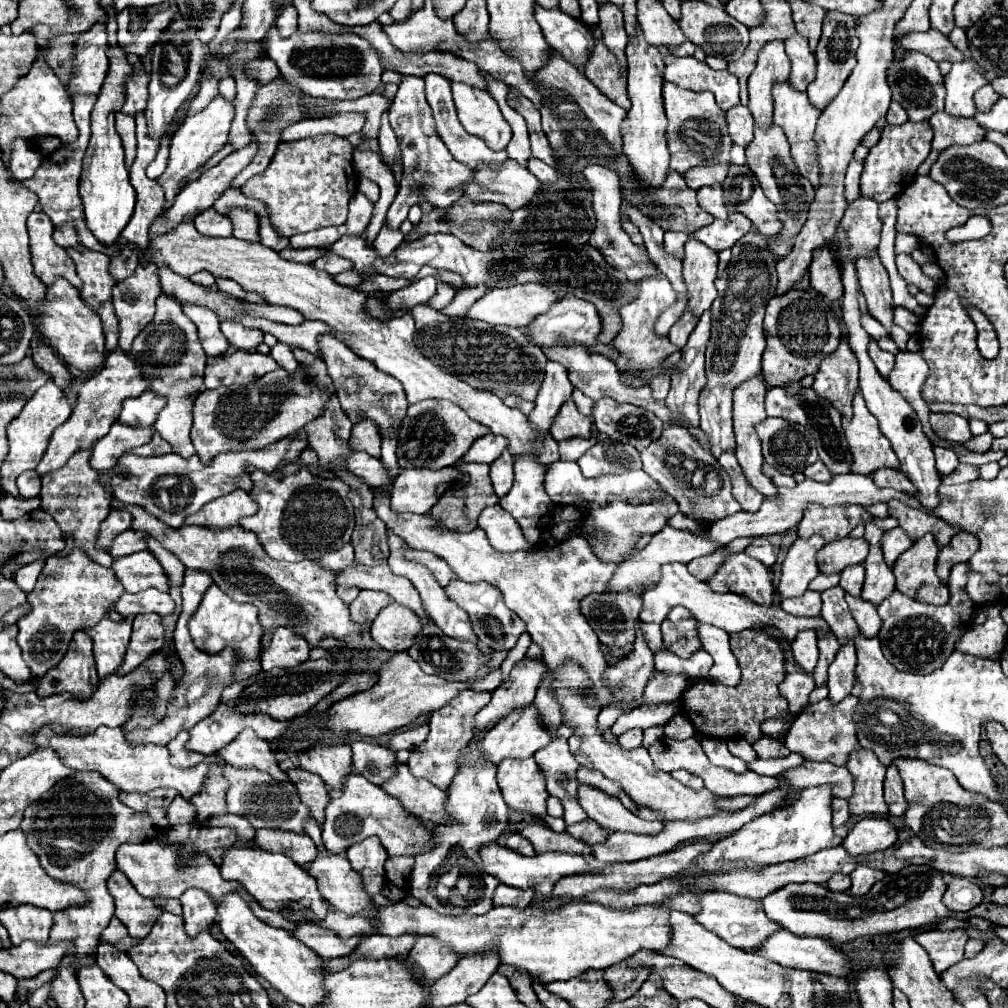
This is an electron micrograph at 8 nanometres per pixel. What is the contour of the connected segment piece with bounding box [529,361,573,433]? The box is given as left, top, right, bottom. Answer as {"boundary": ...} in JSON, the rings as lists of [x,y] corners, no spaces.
{"boundary":[[[547,361],[547,371],[545,371],[545,381],[543,387],[535,399],[535,409],[529,415],[529,421],[537,427],[537,431],[547,433],[551,427],[553,417],[557,415],[559,407],[571,399],[573,385],[567,379],[565,367],[557,361]]]}

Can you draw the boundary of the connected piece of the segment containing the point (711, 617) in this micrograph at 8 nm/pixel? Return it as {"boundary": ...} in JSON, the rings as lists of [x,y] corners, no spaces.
{"boundary":[[[669,563],[663,567],[661,573],[661,581],[653,587],[647,589],[643,593],[643,611],[641,611],[641,621],[643,623],[661,623],[665,619],[665,615],[671,611],[671,607],[675,605],[683,605],[687,607],[693,617],[701,623],[709,623],[715,625],[727,633],[739,633],[745,629],[753,629],[753,627],[775,627],[783,633],[783,637],[787,641],[793,641],[797,637],[797,633],[801,631],[817,631],[817,633],[829,633],[829,625],[819,619],[819,617],[795,617],[785,613],[781,607],[761,607],[757,603],[753,603],[749,597],[741,597],[735,593],[715,593],[711,591],[711,587],[707,583],[697,581],[693,575],[689,575],[687,567],[681,563]]]}

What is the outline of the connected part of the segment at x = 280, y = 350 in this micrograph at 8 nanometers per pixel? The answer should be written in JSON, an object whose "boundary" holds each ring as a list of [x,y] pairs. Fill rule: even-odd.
{"boundary":[[[277,343],[273,349],[271,349],[271,353],[269,353],[289,375],[293,375],[295,371],[297,371],[297,367],[299,367],[299,363],[295,361],[295,357],[293,357],[293,351],[289,349],[289,345],[285,345],[285,343]]]}

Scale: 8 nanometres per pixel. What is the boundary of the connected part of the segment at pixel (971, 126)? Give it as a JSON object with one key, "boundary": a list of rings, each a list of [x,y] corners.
{"boundary":[[[939,111],[937,115],[933,115],[933,119],[929,119],[933,131],[935,131],[935,139],[933,139],[933,151],[929,153],[929,157],[919,165],[919,175],[929,175],[931,165],[937,161],[939,153],[951,145],[971,145],[975,141],[983,141],[987,131],[979,127],[977,121],[973,119],[957,119],[953,115],[947,115],[945,111]]]}

